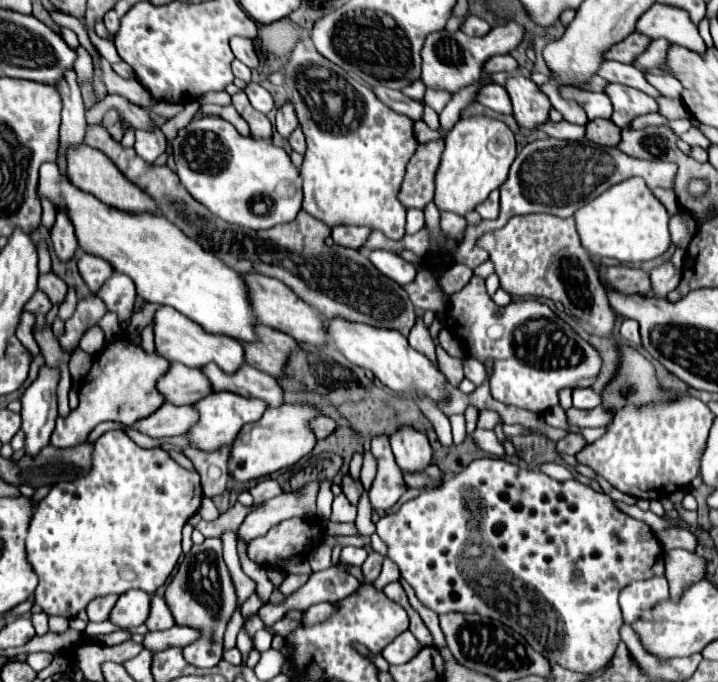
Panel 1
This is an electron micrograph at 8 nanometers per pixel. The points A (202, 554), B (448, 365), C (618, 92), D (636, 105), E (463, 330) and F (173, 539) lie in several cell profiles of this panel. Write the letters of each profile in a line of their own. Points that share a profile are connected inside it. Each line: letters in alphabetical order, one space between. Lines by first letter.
A
B
C D
E
F

